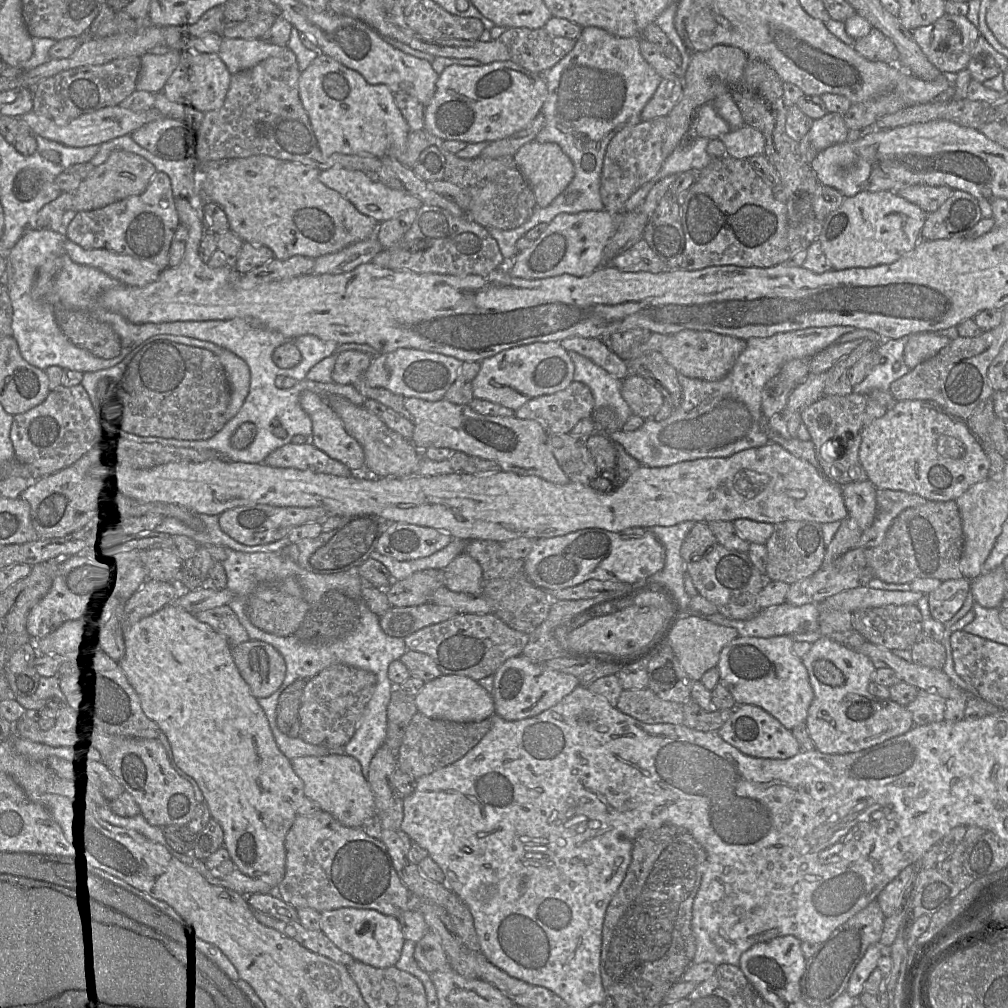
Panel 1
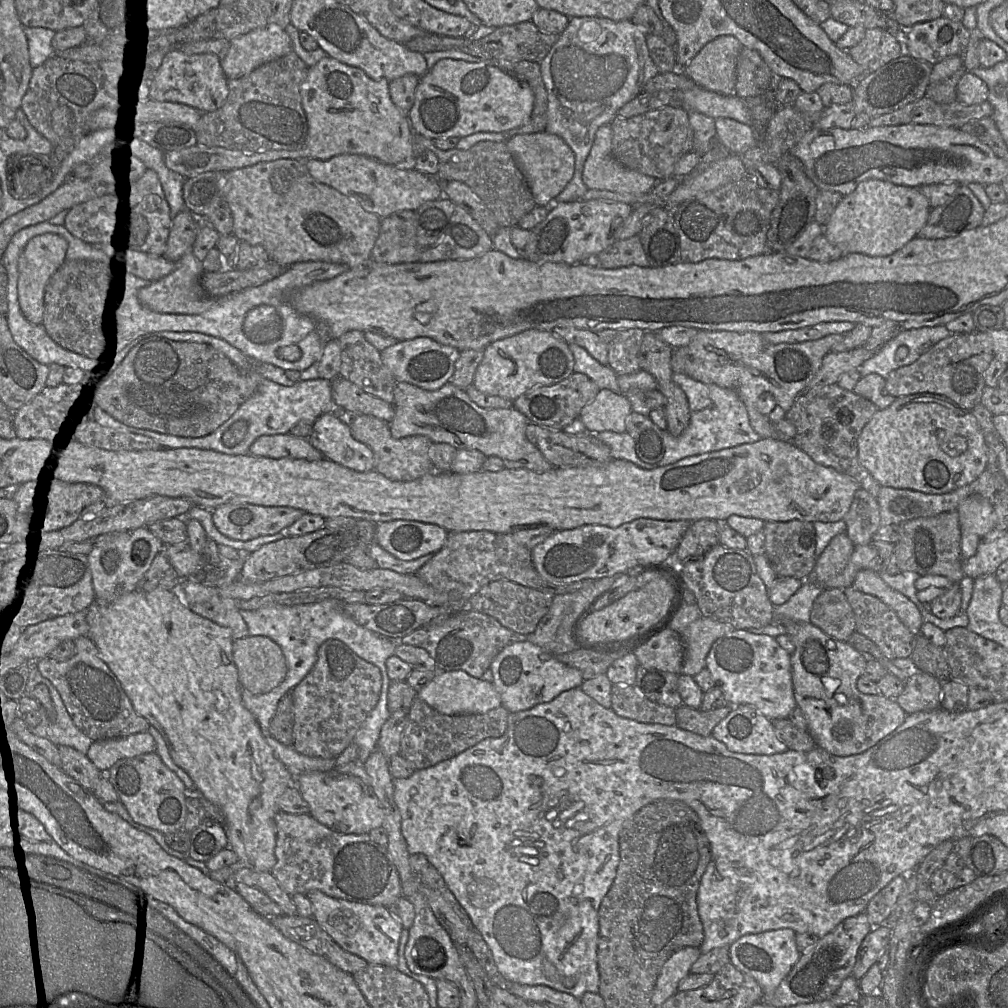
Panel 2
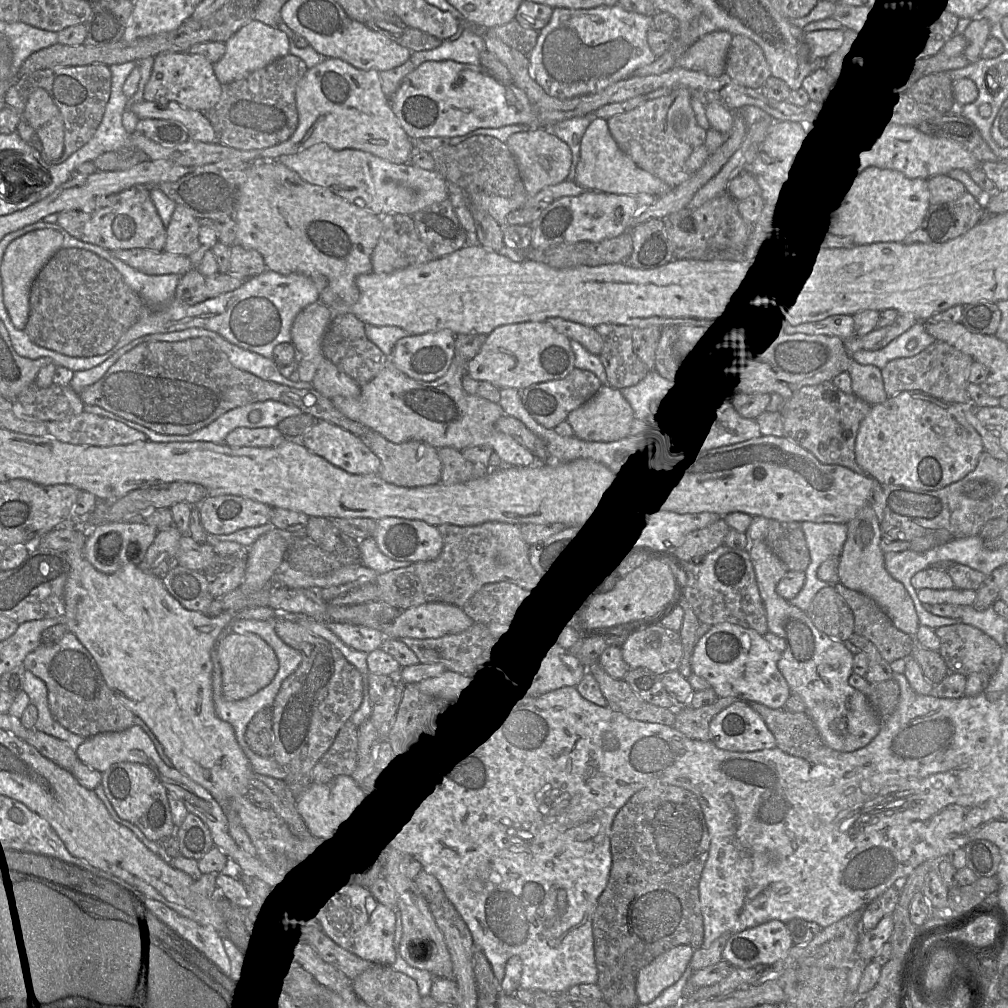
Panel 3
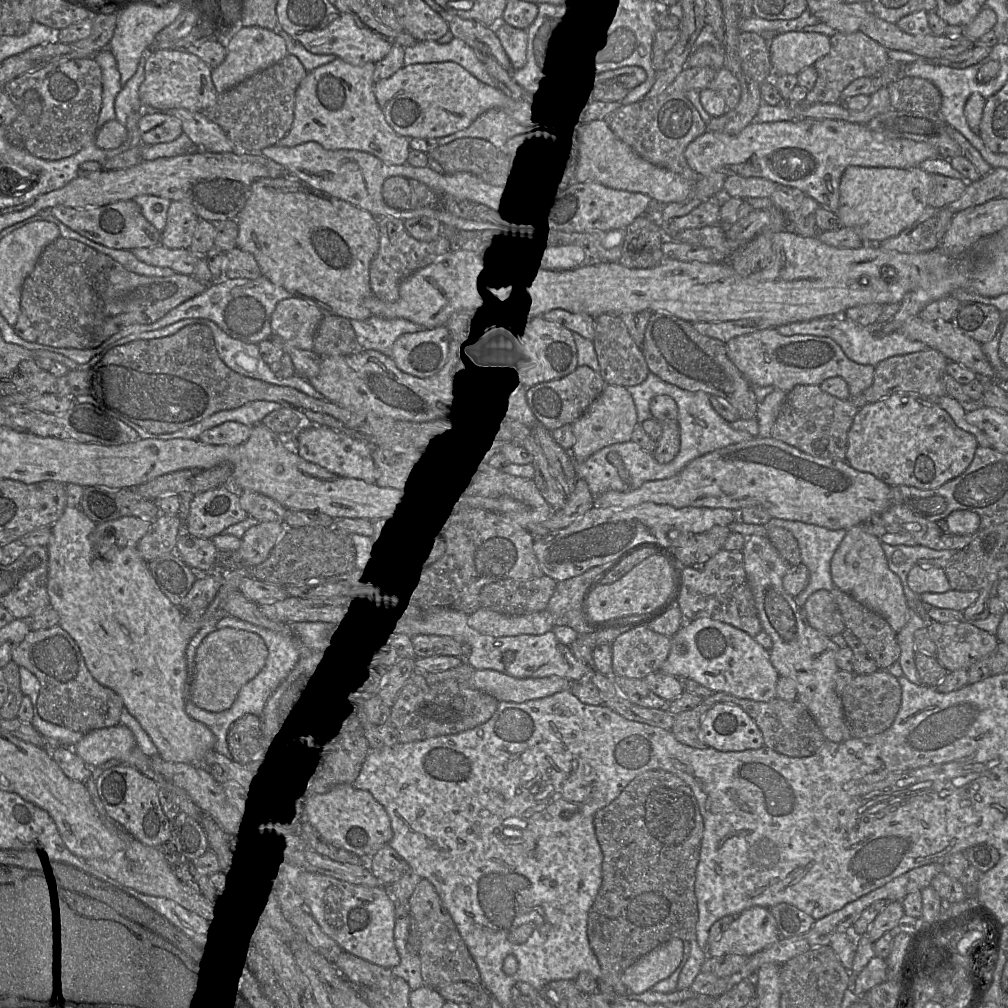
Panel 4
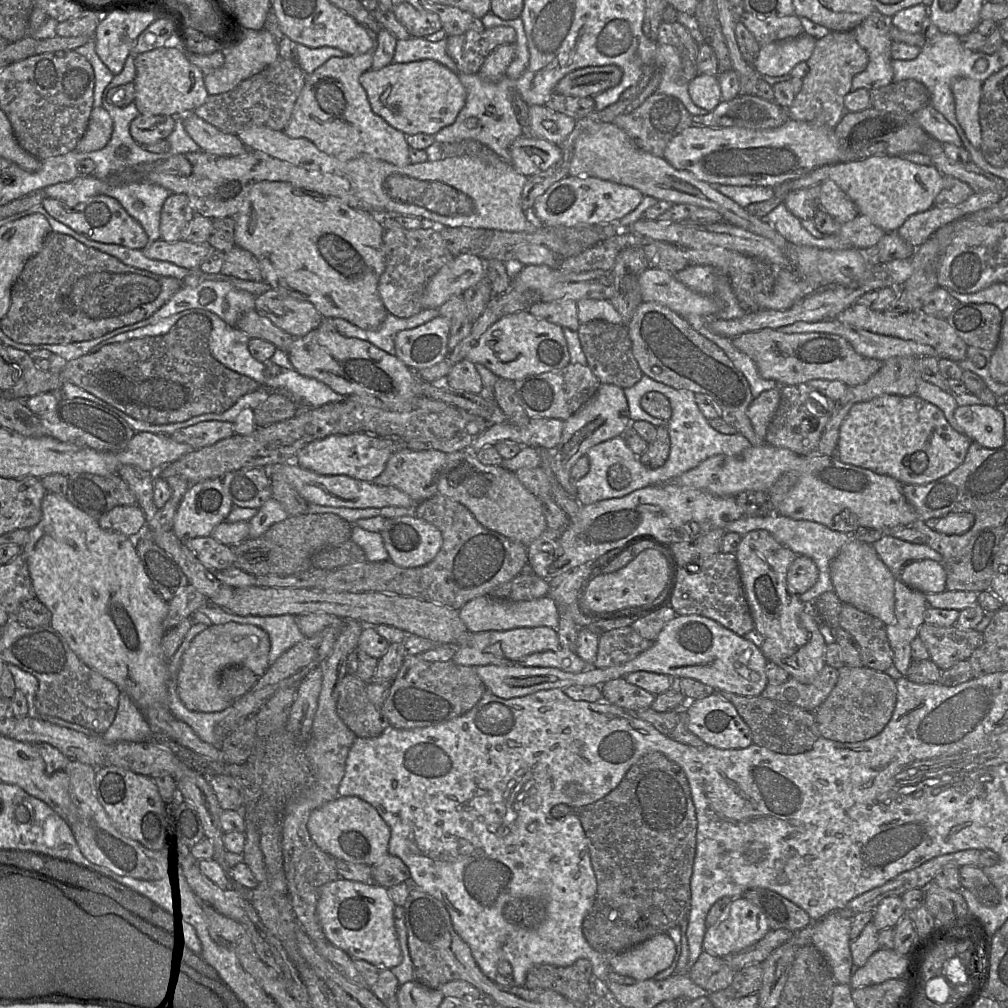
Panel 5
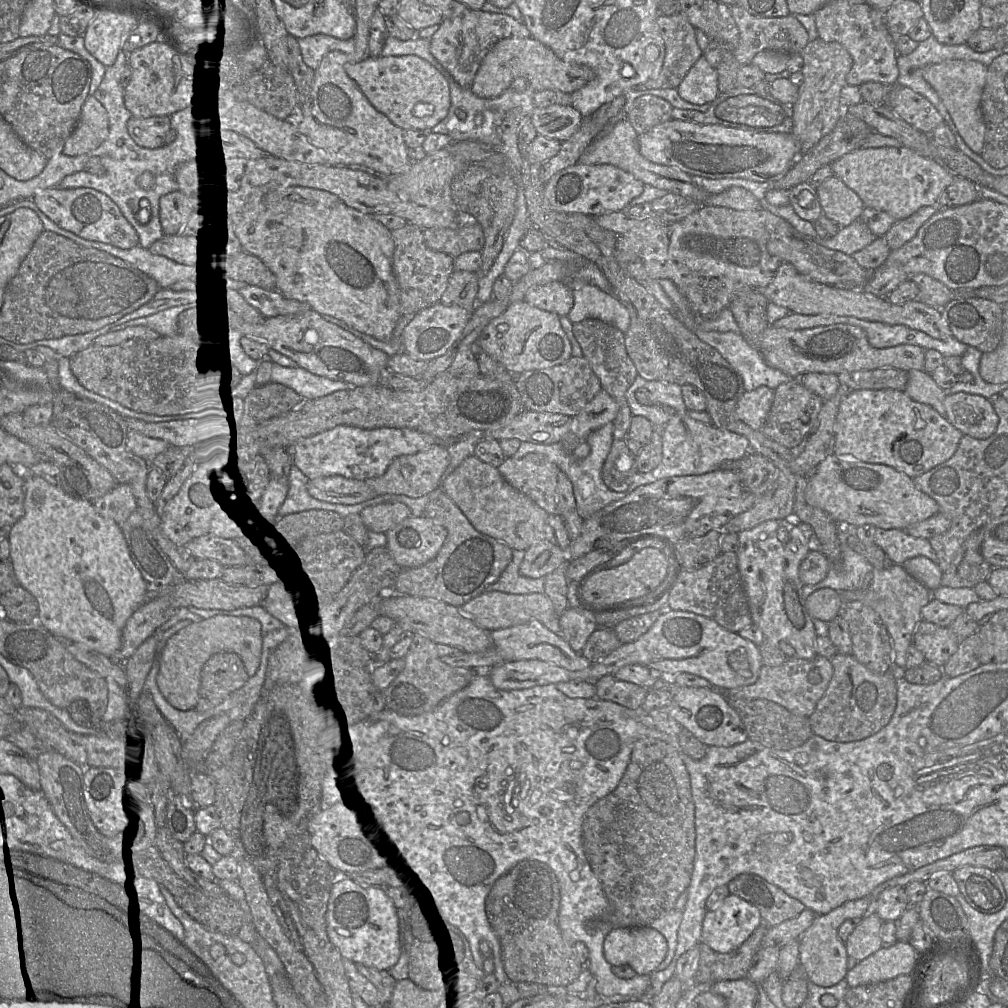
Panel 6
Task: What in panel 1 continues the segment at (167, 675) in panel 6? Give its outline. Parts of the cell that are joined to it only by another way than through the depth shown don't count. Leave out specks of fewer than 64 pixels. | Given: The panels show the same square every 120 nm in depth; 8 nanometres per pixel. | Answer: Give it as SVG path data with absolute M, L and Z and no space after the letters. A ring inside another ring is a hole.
M250 639L232 647L232 656L255 698L267 698L283 684L286 663L272 645Z

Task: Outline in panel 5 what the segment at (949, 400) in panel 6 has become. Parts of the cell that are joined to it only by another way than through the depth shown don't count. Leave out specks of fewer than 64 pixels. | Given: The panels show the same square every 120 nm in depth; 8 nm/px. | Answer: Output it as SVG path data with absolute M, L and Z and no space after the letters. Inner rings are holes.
M984 404L957 406L954 418L972 442L989 449L1004 445L1005 420L996 407Z

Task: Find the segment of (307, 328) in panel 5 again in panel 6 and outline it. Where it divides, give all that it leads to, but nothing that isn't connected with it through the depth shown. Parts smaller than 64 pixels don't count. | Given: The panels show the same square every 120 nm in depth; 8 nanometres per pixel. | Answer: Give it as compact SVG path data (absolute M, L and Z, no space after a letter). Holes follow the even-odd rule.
M243 285L240 293L265 318L279 315L294 315L311 309L306 303L285 297L277 290L266 290L258 286Z

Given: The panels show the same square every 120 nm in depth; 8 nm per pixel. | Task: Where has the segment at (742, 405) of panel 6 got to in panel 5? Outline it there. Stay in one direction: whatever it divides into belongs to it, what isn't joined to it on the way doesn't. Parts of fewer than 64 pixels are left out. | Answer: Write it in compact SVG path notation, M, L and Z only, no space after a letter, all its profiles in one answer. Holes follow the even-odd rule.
M780 388L762 392L748 407L747 415L756 435L765 439L781 399Z

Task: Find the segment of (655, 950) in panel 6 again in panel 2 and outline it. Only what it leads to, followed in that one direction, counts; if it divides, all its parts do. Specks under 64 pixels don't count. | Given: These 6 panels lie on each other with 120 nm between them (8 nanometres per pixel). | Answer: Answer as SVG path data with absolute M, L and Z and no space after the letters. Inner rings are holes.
M684 947L674 952L663 965L652 995L658 1007L678 991L679 982L690 974L691 966L701 955L696 947Z

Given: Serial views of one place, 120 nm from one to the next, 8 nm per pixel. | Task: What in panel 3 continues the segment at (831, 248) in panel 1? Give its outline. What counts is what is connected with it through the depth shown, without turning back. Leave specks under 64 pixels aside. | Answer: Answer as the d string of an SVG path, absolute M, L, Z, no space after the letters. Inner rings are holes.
M867 168L848 181L839 213L825 231L845 237L853 245L902 242L921 225L930 205L926 179L911 179L895 170Z

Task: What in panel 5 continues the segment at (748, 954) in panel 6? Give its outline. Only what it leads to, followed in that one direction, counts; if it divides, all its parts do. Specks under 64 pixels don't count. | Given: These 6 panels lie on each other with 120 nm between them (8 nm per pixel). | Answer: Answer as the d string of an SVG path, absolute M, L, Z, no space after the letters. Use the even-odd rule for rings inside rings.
M703 951L691 967L688 977L698 986L717 992L728 988L732 983L734 971L722 957L716 957Z

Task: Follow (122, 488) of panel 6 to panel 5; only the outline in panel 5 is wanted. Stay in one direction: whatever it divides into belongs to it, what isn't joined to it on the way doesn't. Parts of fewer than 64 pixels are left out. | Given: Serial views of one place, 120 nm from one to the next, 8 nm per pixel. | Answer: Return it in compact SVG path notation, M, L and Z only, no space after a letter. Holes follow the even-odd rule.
M136 505L116 506L98 519L101 528L121 533L133 541L146 525L144 512Z

